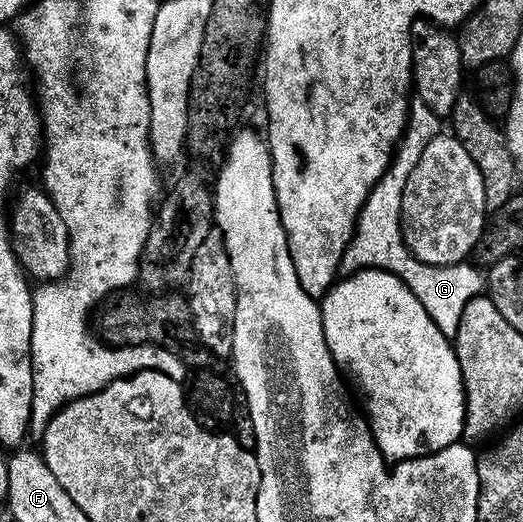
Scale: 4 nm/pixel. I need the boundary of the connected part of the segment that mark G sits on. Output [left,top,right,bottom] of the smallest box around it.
[341,100,484,339]

